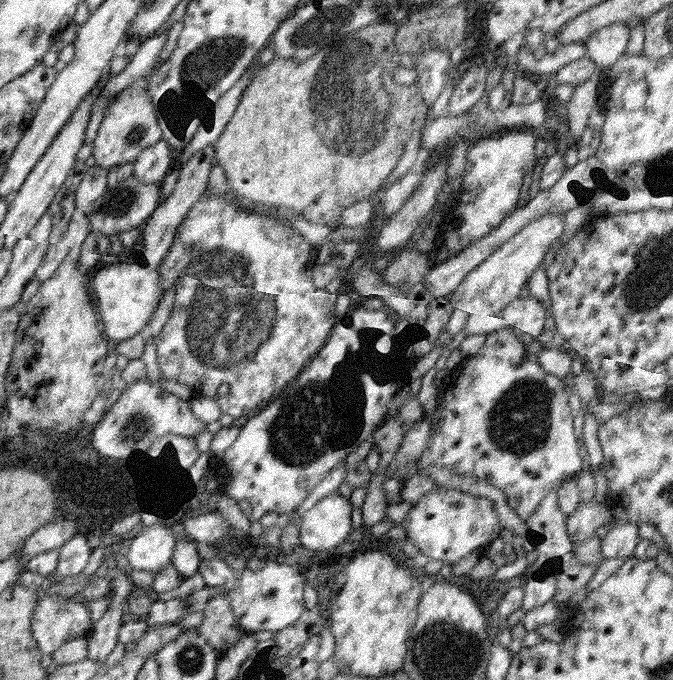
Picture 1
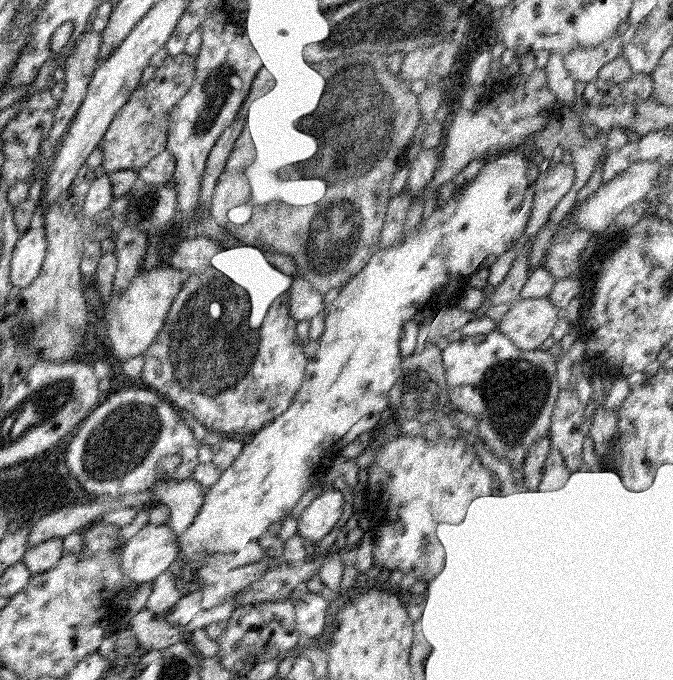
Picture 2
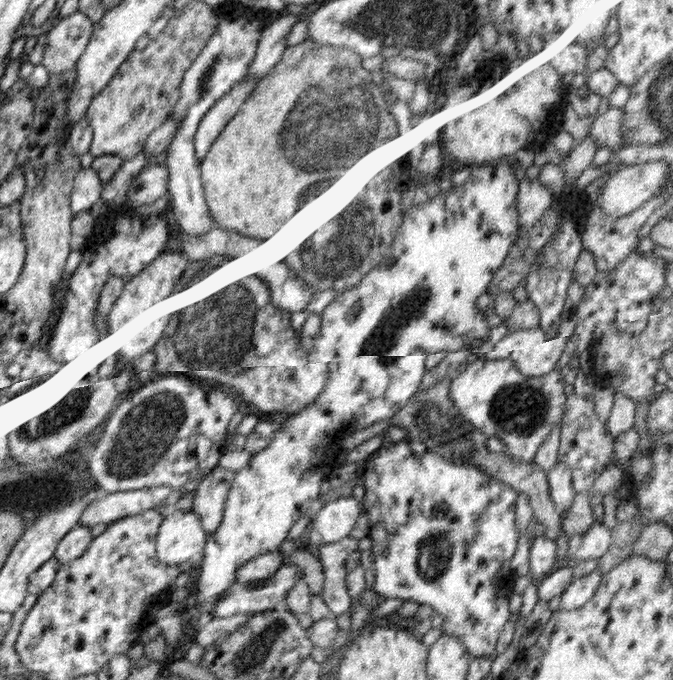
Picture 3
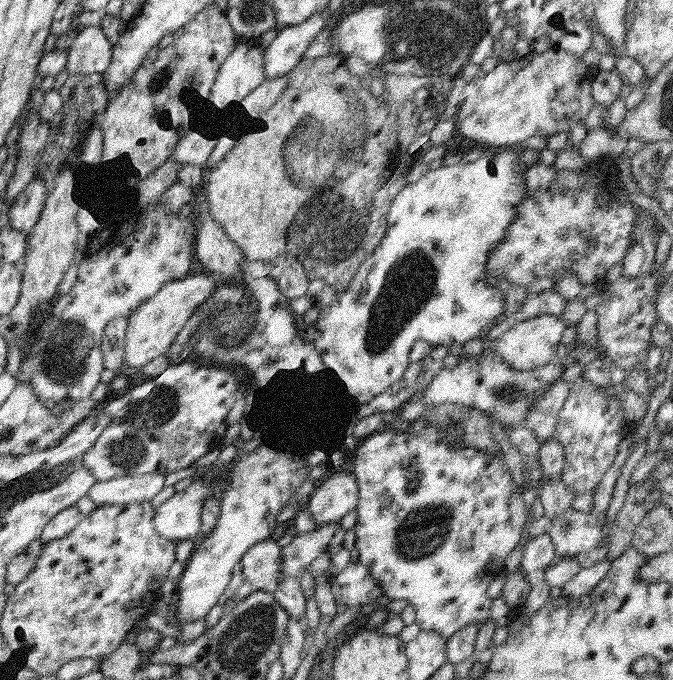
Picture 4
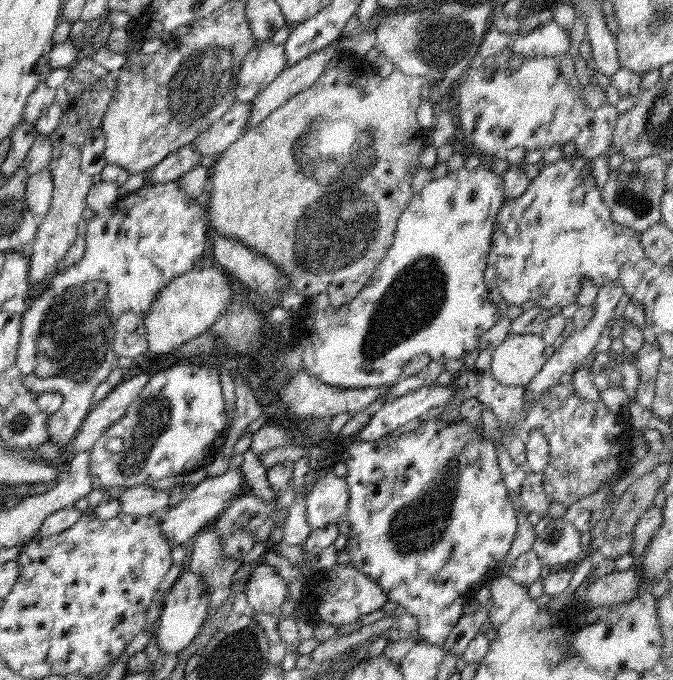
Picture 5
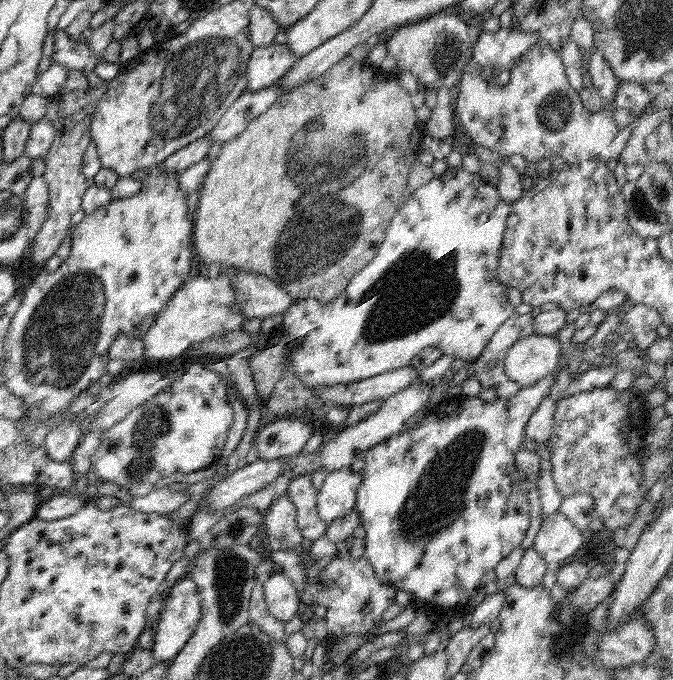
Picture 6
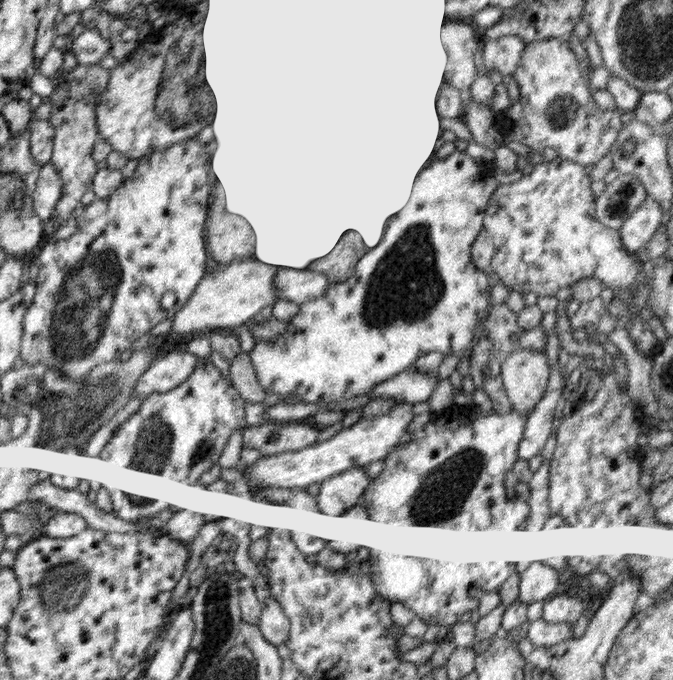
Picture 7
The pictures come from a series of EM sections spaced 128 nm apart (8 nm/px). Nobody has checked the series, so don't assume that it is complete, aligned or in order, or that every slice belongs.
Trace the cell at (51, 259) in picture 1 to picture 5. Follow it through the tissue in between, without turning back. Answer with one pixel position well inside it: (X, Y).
(14, 278)

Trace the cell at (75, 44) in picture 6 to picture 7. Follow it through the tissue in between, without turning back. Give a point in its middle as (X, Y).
(90, 47)

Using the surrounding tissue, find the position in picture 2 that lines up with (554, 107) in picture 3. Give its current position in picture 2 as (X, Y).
(561, 109)

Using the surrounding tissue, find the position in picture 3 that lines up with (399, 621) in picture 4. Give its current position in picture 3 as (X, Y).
(418, 638)

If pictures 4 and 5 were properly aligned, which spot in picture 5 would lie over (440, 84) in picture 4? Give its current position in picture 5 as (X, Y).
(448, 79)

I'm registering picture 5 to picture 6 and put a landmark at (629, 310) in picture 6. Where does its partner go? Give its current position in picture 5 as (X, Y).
(606, 311)

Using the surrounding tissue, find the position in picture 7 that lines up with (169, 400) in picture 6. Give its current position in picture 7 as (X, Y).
(168, 393)

